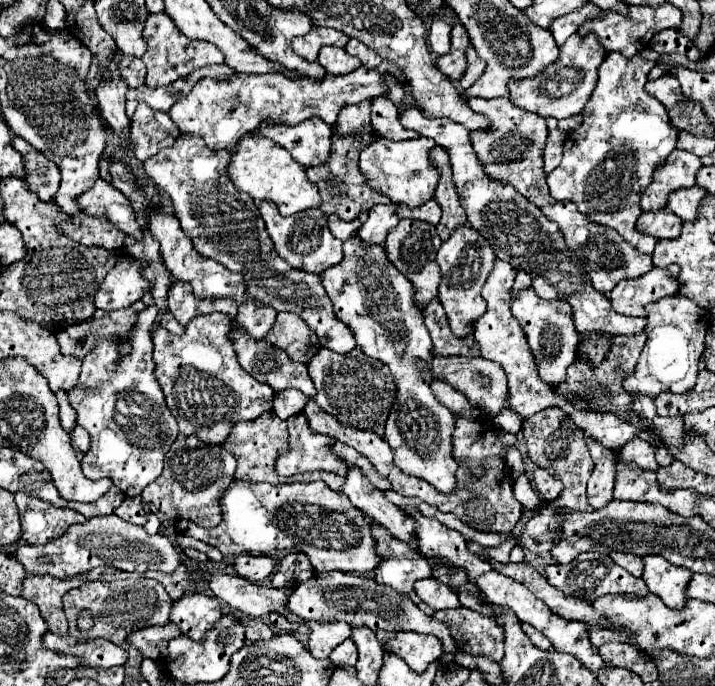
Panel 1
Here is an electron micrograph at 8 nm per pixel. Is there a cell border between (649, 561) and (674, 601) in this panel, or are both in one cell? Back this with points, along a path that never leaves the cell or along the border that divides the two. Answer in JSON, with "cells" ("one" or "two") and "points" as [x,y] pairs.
{"cells":"one","points":[[662,590]]}

